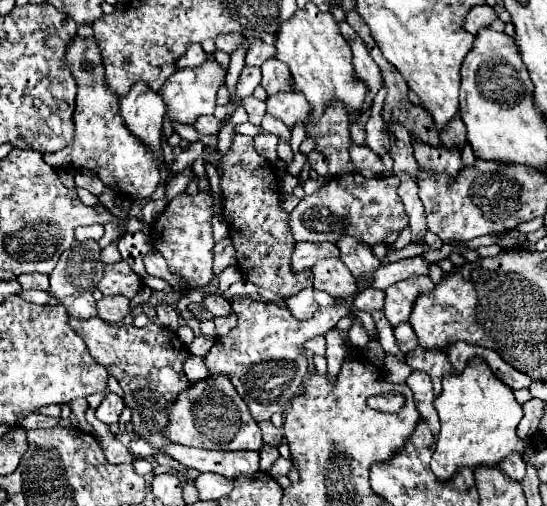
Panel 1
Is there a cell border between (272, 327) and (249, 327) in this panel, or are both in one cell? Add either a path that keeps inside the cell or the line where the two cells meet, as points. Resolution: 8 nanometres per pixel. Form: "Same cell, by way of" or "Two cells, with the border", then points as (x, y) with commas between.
Same cell, by way of (261, 330)

